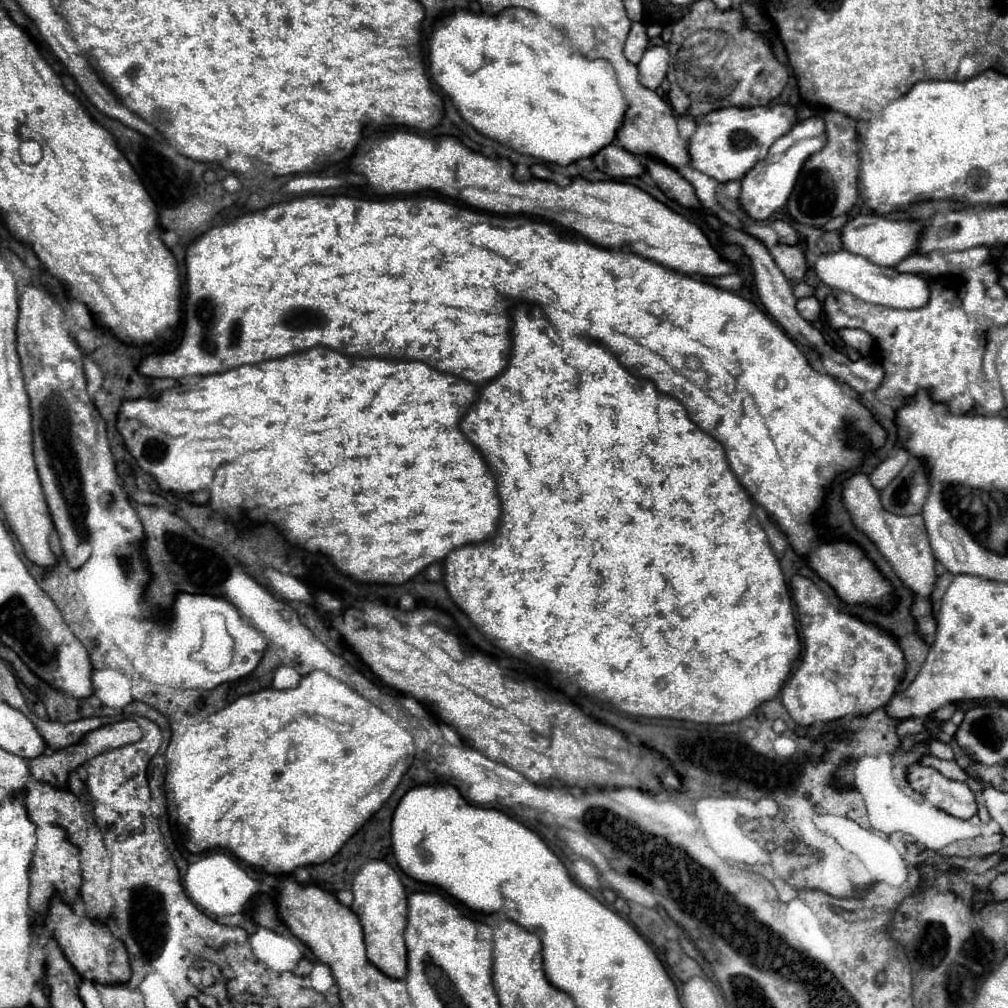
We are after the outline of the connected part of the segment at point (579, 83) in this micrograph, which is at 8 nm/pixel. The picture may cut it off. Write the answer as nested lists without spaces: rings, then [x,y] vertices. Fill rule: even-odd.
[[[453,9],[449,15],[441,17],[435,21],[433,25],[433,33],[429,35],[429,73],[431,79],[439,85],[439,89],[449,95],[449,99],[453,101],[453,105],[457,107],[459,115],[481,135],[495,139],[507,147],[511,147],[513,151],[523,155],[531,155],[544,163],[557,163],[557,165],[569,165],[577,159],[583,157],[591,157],[595,155],[599,149],[603,149],[603,145],[609,145],[615,139],[615,133],[623,121],[623,113],[627,109],[627,101],[617,85],[615,73],[611,71],[611,63],[603,61],[603,59],[595,59],[589,61],[587,57],[583,57],[581,53],[573,51],[571,47],[563,45],[563,33],[557,31],[555,27],[543,23],[535,13],[527,11],[527,9],[503,9],[497,15],[485,15],[485,13],[473,13],[467,9]]]

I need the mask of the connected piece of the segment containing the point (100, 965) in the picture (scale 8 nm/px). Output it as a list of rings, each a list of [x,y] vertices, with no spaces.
[[[53,897],[49,905],[49,923],[51,923],[49,927],[53,939],[57,941],[59,949],[73,965],[77,975],[81,975],[81,979],[87,979],[91,983],[101,983],[101,985],[121,985],[131,979],[131,967],[129,967],[125,945],[111,935],[107,925],[99,921],[91,921],[87,917],[77,917],[73,909],[65,905],[59,897]]]

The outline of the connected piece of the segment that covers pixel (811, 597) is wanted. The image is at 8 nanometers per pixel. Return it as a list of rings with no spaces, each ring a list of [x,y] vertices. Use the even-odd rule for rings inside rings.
[[[795,575],[791,593],[803,633],[801,661],[781,689],[781,701],[791,719],[799,725],[813,725],[815,721],[827,723],[843,715],[869,715],[885,707],[905,673],[905,657],[897,639],[877,625],[829,605],[827,595],[809,577]],[[847,649],[853,651],[853,665],[843,661]]]

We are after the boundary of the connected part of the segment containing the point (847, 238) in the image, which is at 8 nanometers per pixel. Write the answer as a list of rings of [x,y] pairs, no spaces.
[[[857,215],[847,221],[841,229],[841,243],[843,249],[869,259],[875,265],[893,267],[907,255],[915,253],[917,249],[917,233],[921,231],[923,223],[919,221],[891,221],[881,215]]]

